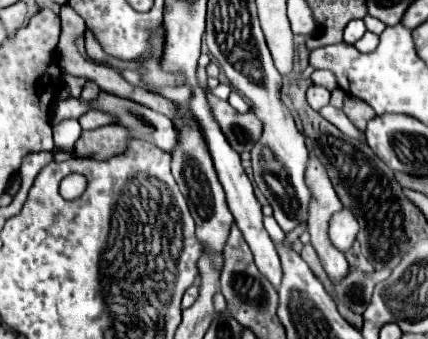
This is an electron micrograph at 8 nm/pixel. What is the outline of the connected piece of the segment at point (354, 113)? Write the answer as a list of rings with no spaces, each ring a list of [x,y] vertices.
[[[347,95],[347,97],[345,97],[345,107],[343,107],[343,111],[345,111],[345,115],[353,121],[353,125],[355,125],[357,129],[367,127],[367,121],[371,121],[371,119],[375,117],[375,111],[373,111],[367,103],[363,103],[361,99],[357,99],[357,97],[353,97],[353,95]]]

